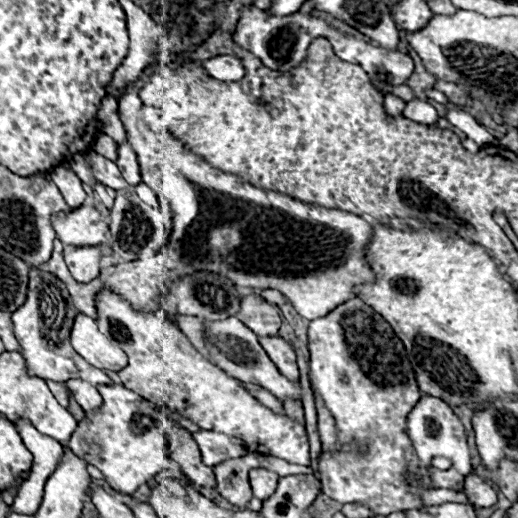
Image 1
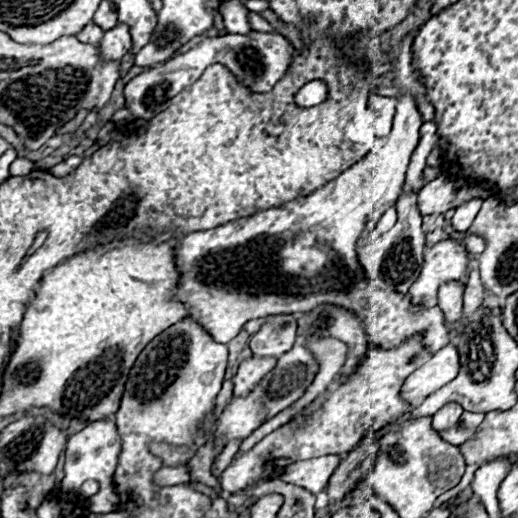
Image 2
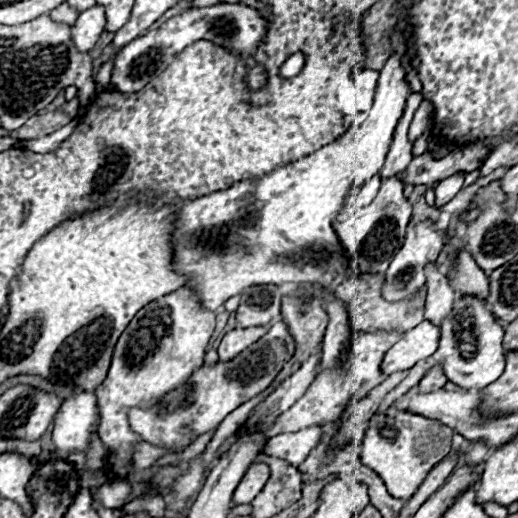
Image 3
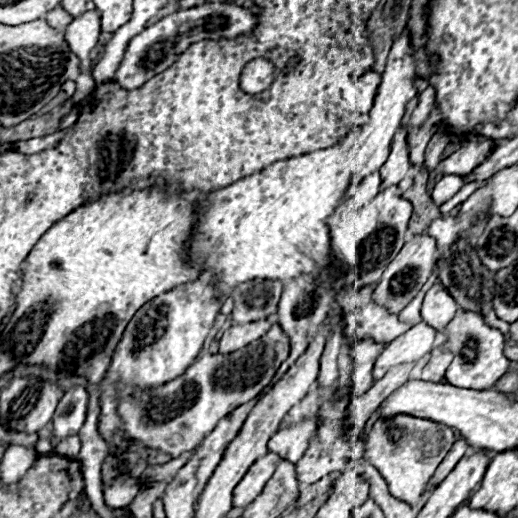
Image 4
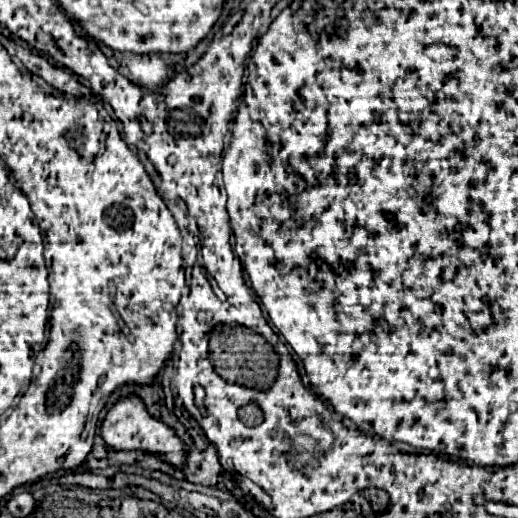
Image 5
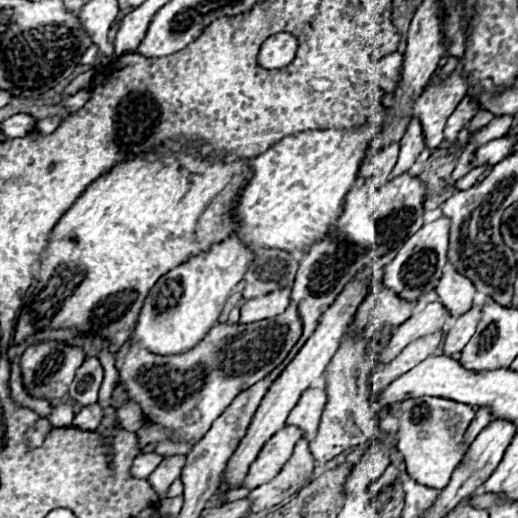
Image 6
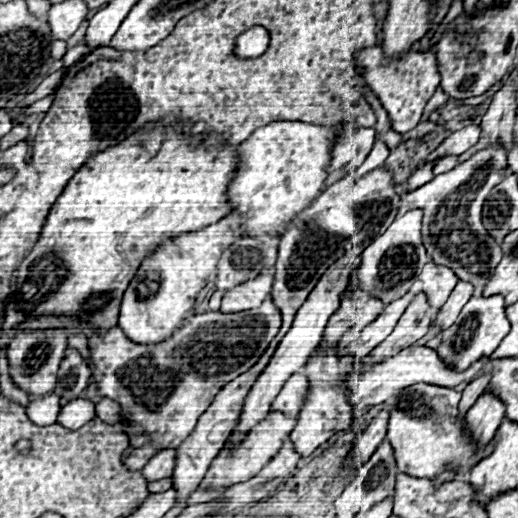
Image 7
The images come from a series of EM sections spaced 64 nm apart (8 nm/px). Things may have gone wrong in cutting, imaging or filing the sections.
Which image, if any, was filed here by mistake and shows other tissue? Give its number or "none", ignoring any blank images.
5

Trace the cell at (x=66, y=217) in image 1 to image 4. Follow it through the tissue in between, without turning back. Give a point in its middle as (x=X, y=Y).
(x=405, y=277)

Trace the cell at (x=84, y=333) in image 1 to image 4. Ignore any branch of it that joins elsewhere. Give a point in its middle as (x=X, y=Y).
(x=419, y=342)

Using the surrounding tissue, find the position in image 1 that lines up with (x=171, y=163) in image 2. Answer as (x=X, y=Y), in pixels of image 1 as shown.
(x=364, y=138)

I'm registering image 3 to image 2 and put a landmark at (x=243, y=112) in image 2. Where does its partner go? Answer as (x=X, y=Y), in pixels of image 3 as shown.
(x=225, y=86)

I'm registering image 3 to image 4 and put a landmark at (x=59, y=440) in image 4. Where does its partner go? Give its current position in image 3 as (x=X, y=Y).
(x=59, y=440)

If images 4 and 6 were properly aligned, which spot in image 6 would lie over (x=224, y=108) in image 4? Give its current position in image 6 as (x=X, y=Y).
(x=244, y=85)

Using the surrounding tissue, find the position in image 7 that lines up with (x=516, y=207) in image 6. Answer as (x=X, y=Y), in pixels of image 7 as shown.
(x=494, y=192)

